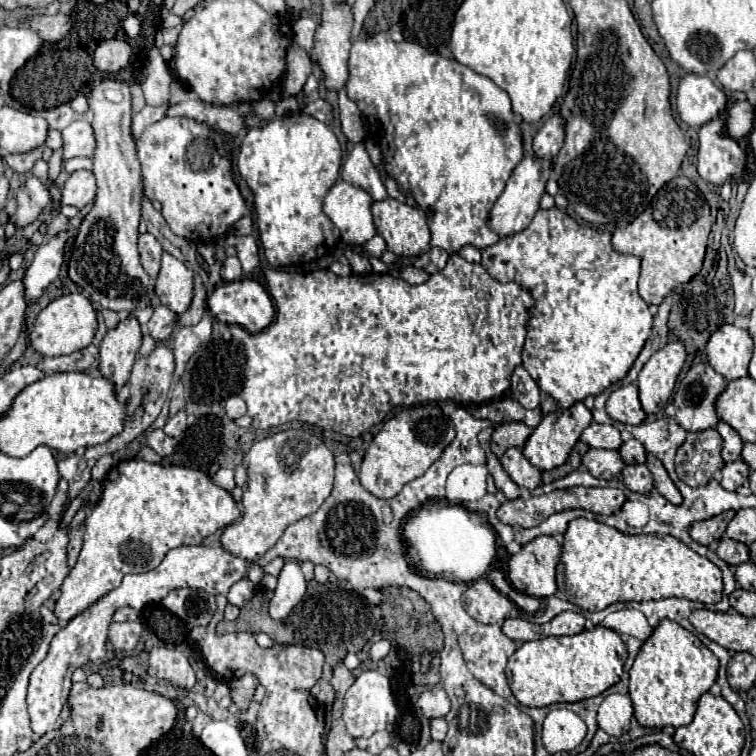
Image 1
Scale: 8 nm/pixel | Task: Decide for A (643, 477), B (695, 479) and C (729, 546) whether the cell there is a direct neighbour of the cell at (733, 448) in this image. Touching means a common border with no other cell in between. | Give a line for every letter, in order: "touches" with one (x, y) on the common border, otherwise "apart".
A: apart
B: touches (722, 445)
C: apart

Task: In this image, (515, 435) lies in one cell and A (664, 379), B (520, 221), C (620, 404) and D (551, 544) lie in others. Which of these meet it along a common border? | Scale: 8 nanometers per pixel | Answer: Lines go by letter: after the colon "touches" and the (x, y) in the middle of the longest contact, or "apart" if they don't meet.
A: apart
B: apart
C: apart
D: apart

